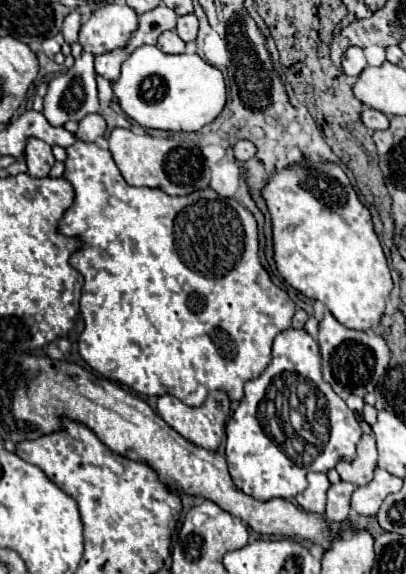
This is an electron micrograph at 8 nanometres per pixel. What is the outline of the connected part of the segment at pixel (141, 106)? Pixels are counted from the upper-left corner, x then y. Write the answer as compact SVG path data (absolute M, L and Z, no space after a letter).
M143 45L127 57L127 61L121 67L121 77L113 85L113 93L115 93L121 109L131 119L135 119L143 127L161 129L161 131L201 131L205 125L209 125L223 111L225 99L227 99L225 81L223 81L223 75L217 67L203 61L197 53L169 55L153 45Z

